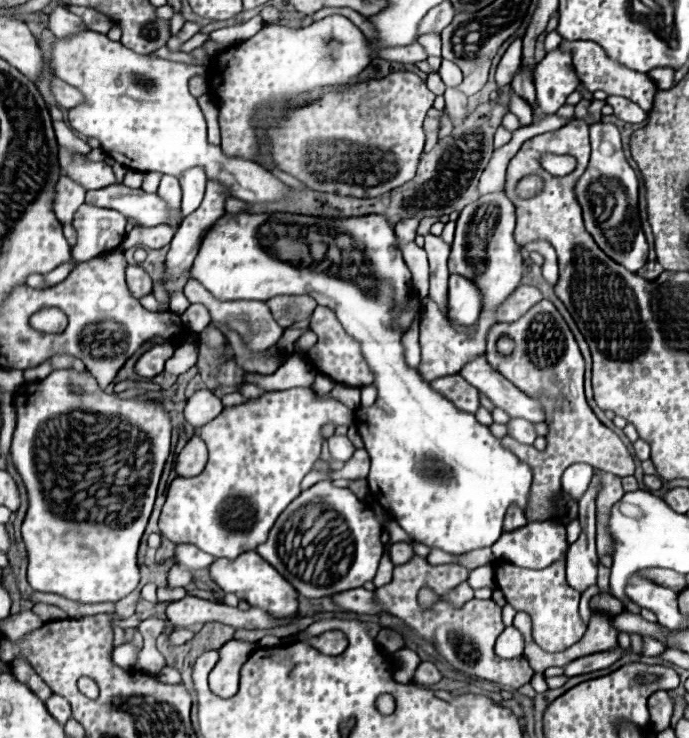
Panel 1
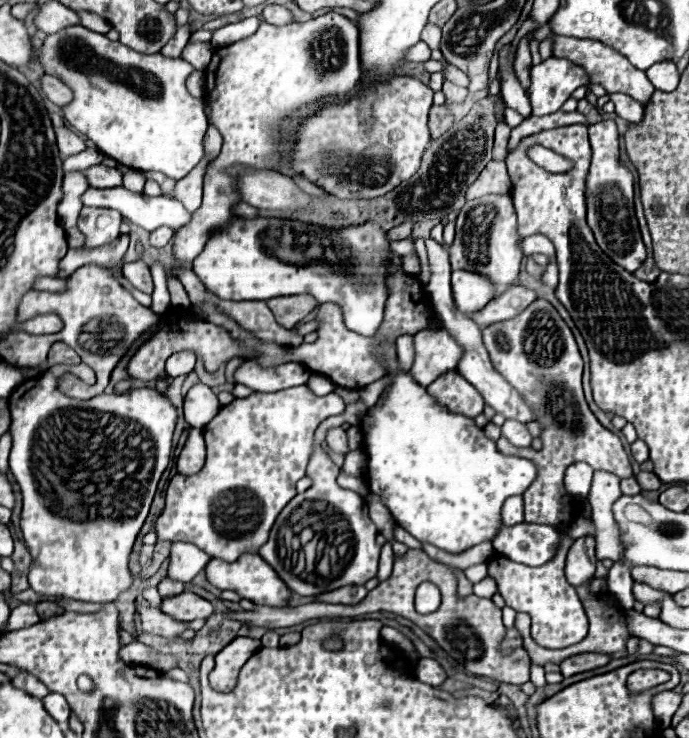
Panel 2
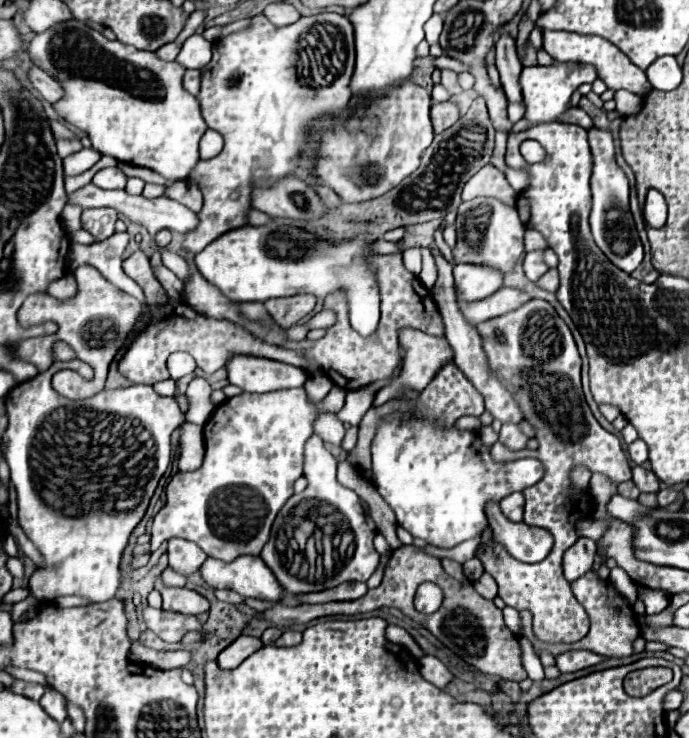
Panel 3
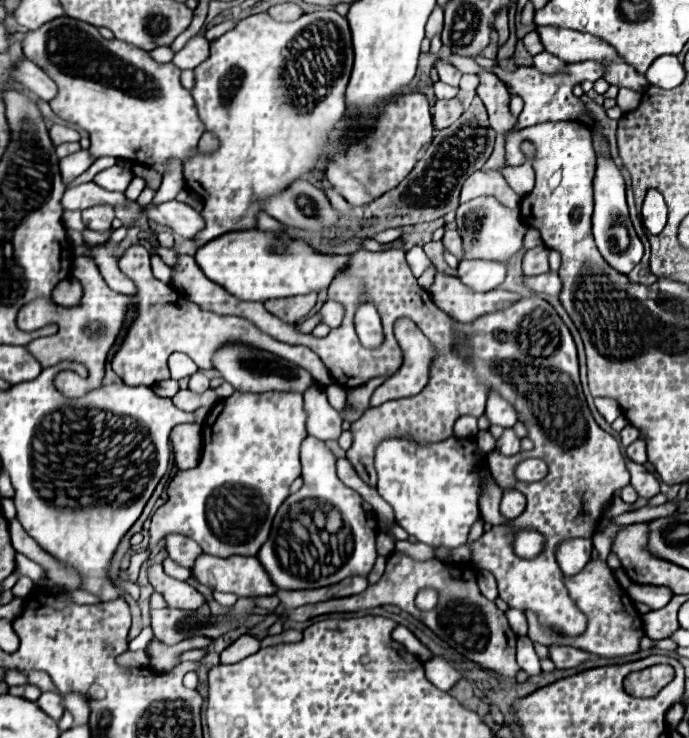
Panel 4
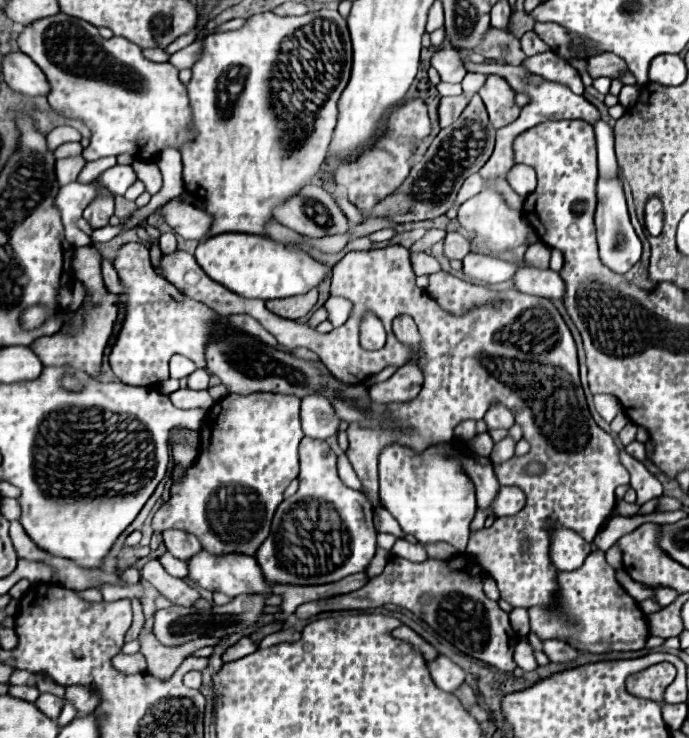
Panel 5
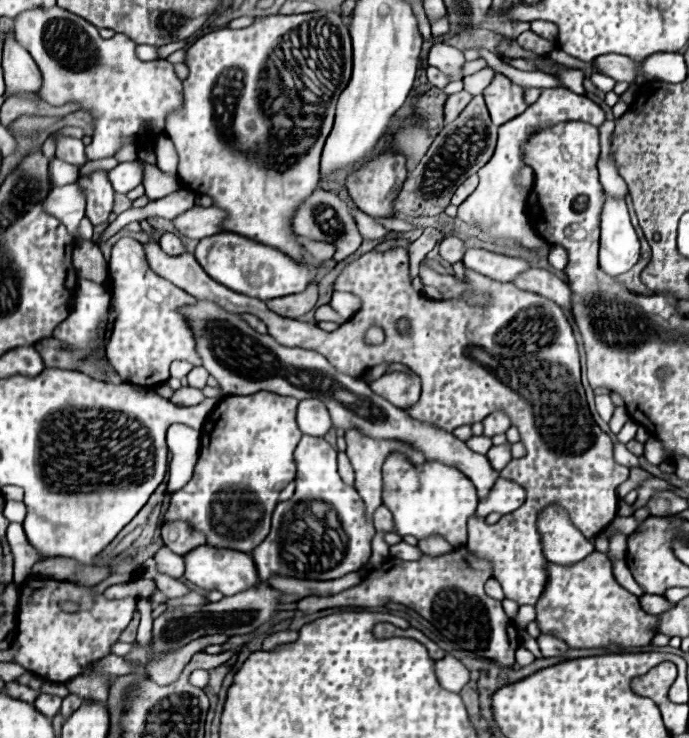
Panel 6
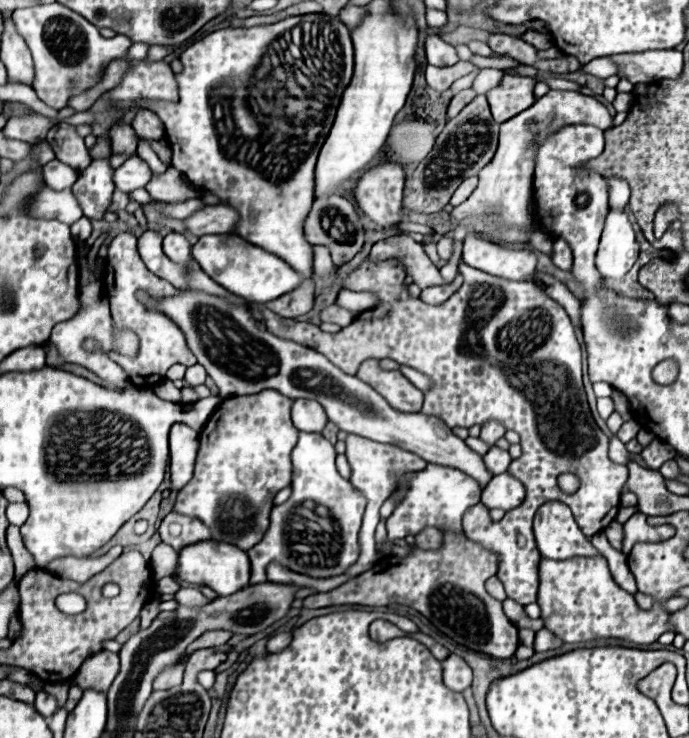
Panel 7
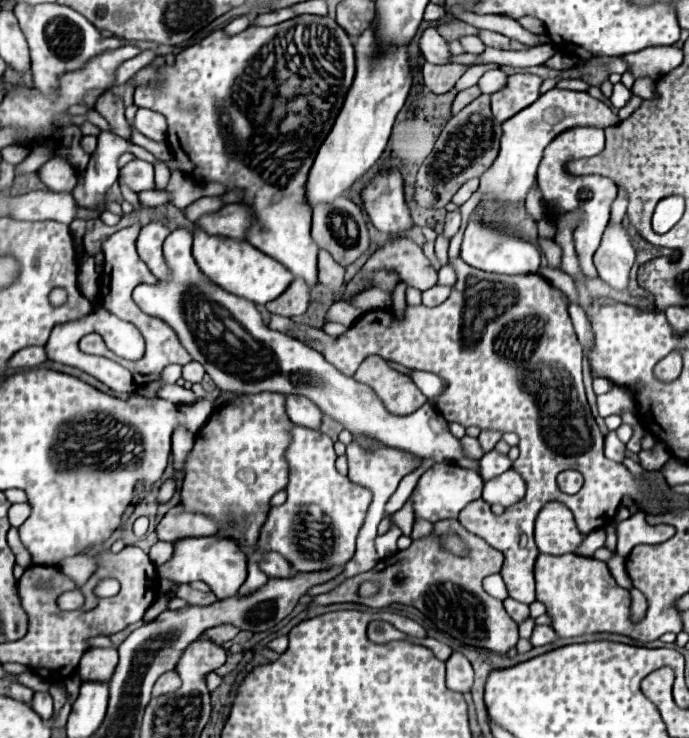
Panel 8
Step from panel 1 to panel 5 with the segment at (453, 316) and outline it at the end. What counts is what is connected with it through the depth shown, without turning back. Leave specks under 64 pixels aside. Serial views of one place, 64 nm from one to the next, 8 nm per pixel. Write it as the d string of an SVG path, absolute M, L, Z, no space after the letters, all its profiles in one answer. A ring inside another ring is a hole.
M468 254L462 260L462 272L468 276L470 282L480 284L480 286L492 286L492 284L506 282L508 278L514 276L516 268L518 266L512 262L484 256L484 254Z

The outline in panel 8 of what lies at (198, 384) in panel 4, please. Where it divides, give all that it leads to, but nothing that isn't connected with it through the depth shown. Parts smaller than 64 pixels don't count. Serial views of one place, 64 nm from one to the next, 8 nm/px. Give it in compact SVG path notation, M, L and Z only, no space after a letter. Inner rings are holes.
M190 362L190 364L186 364L184 370L182 370L182 378L184 378L188 384L198 384L198 382L202 382L204 374L206 374L206 372L204 372L202 364L198 364L198 362Z

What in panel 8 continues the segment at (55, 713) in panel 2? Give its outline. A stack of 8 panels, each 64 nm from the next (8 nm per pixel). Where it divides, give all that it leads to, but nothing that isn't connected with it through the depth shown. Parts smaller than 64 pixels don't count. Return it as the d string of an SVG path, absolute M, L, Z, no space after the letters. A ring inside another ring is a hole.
M36 692L34 700L32 700L32 708L34 712L38 712L44 720L48 720L52 716L52 696L48 692Z

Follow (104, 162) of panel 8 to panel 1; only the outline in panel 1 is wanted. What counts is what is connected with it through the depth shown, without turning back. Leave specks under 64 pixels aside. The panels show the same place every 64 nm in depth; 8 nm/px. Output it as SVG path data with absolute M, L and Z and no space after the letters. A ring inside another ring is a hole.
M92 204L78 208L72 226L76 230L76 244L72 246L72 258L76 262L86 262L118 248L126 236L126 218L120 212L94 208Z

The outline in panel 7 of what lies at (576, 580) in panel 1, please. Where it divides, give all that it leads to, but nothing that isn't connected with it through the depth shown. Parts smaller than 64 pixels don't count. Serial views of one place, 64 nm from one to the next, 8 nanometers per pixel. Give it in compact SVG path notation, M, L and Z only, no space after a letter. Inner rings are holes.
M548 502L538 508L534 536L542 558L570 560L598 554L590 540L580 532L570 508L562 502Z

